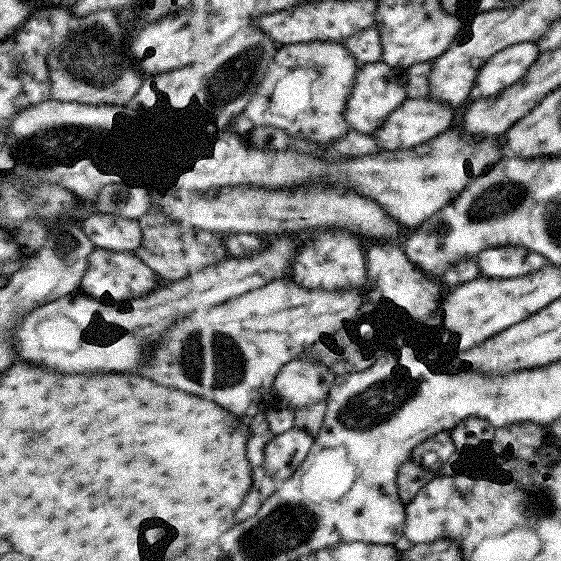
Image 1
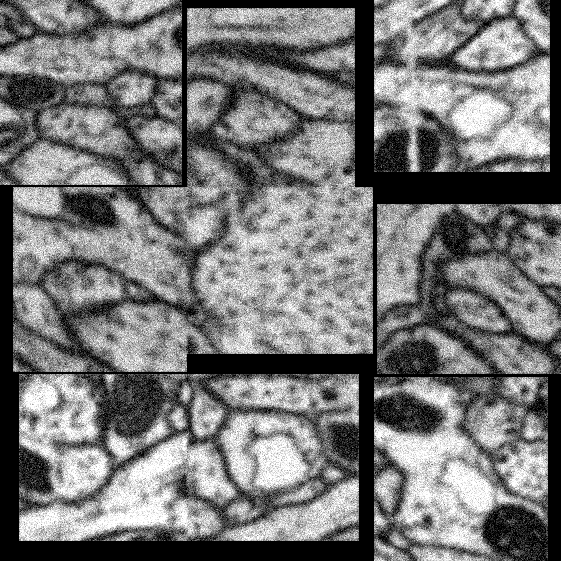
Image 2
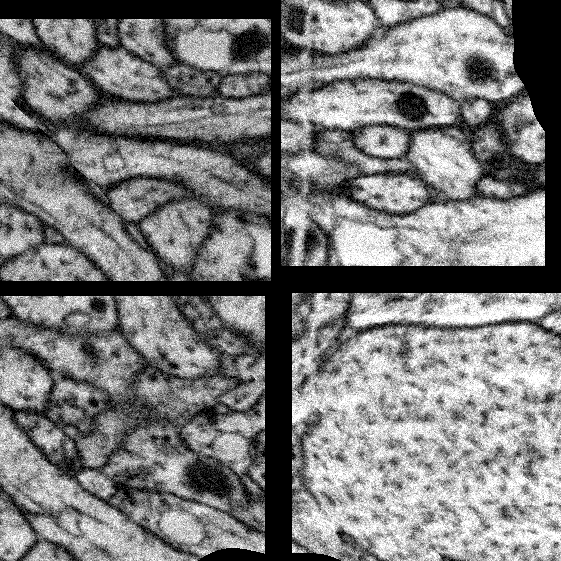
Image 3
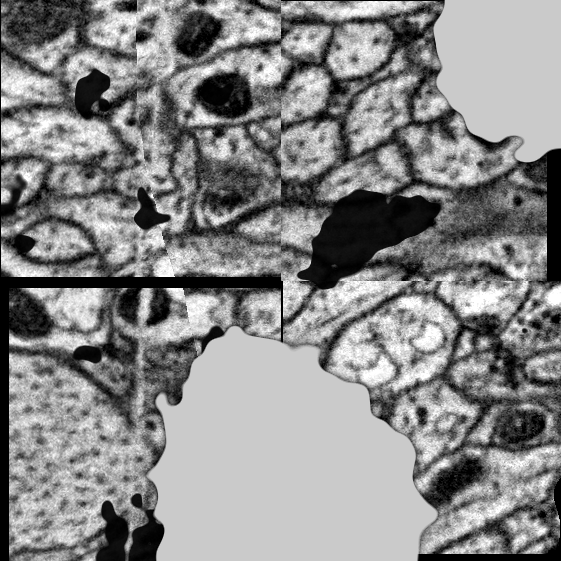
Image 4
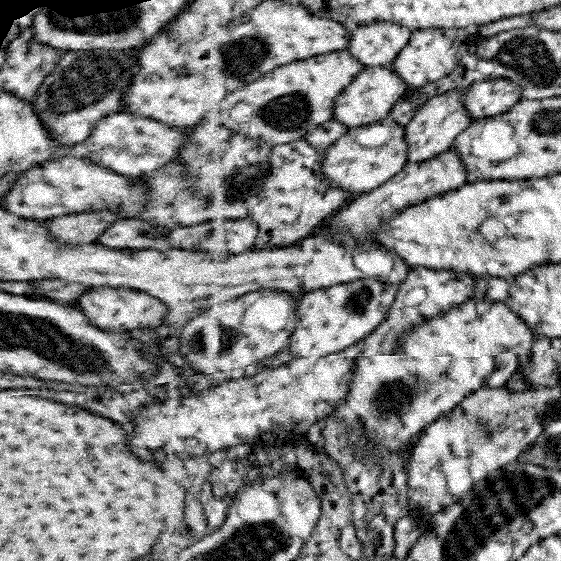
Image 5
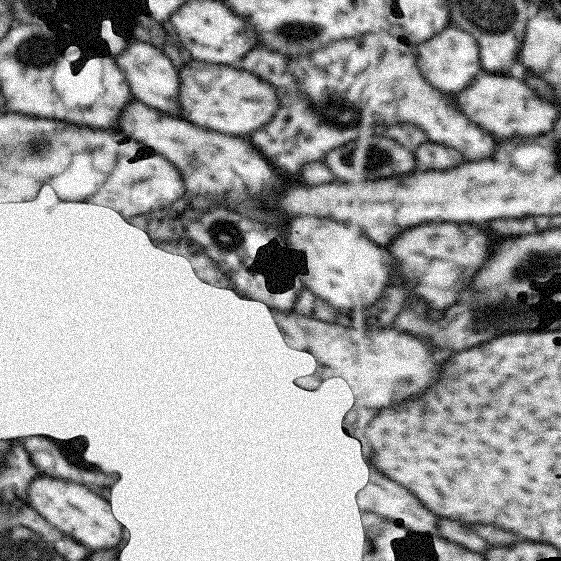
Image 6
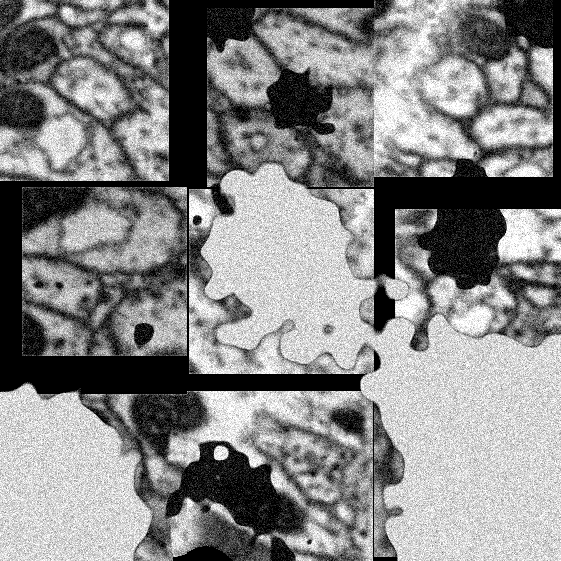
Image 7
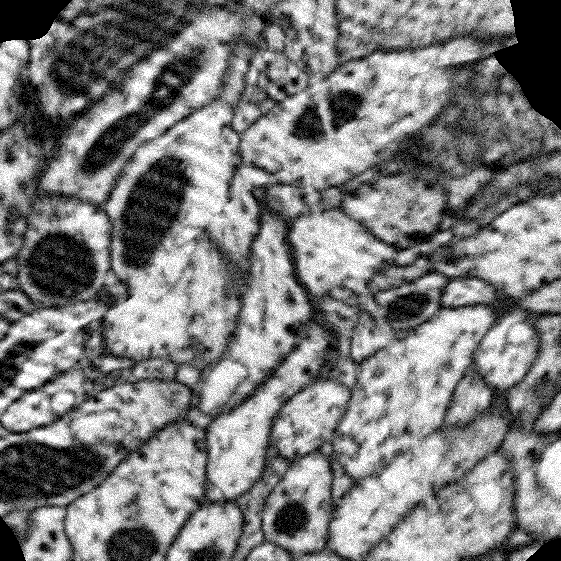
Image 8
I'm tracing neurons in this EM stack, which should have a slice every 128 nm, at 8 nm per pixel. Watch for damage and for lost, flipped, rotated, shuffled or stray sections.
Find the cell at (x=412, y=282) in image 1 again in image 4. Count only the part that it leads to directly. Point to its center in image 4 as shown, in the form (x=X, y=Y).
(x=113, y=223)

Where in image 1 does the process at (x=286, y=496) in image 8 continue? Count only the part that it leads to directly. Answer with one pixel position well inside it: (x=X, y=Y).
(x=378, y=90)

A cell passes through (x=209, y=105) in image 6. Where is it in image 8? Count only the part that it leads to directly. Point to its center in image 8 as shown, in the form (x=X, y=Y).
(x=309, y=420)

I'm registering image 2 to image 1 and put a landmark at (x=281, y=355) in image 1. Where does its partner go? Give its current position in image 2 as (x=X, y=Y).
(x=322, y=181)

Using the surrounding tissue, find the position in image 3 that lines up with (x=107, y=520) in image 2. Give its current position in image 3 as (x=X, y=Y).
(x=353, y=72)

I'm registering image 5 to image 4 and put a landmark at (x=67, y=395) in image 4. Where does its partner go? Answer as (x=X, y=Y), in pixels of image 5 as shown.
(x=102, y=432)

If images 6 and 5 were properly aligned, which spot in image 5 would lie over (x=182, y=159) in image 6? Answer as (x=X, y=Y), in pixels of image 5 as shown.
(x=395, y=217)

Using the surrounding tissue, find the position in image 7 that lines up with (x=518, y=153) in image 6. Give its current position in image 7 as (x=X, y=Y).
(x=511, y=170)

